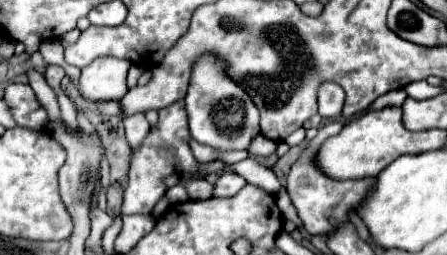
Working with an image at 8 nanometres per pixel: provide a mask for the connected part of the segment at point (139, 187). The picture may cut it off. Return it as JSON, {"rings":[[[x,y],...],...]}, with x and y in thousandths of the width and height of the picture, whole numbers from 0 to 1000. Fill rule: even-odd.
{"rings":[[[394,396],[380,420],[367,420],[358,435],[358,475],[349,498],[336,506],[327,545],[318,553],[313,584],[295,600],[291,639],[291,710],[277,749],[277,796],[273,796],[273,843],[336,843],[345,804],[362,780],[371,757],[367,694],[376,686],[407,686],[425,678],[425,663],[443,663],[443,631],[434,624],[425,576],[421,576],[421,451],[412,427],[412,396]]]}

